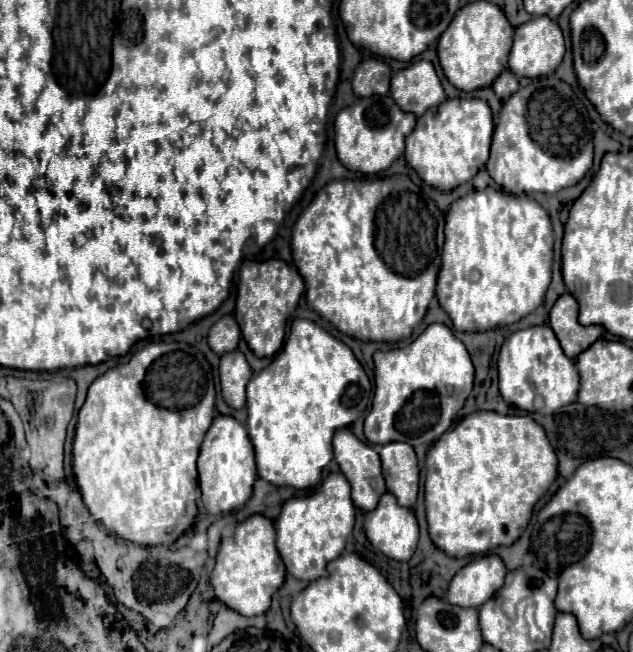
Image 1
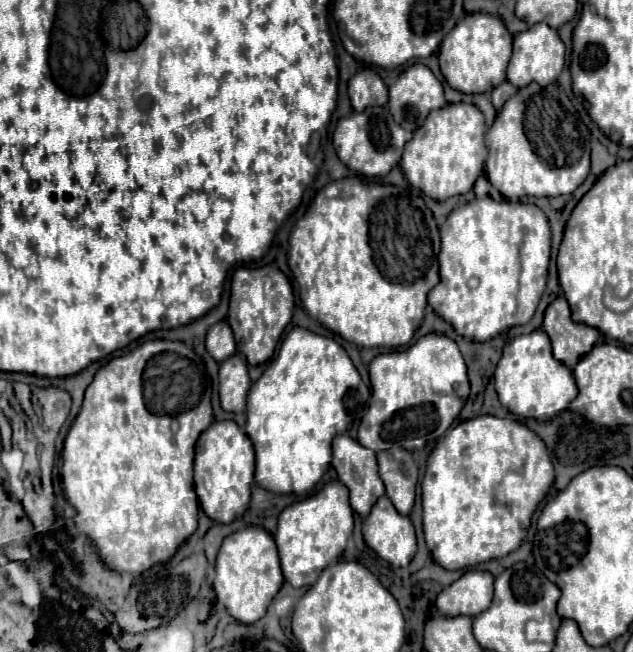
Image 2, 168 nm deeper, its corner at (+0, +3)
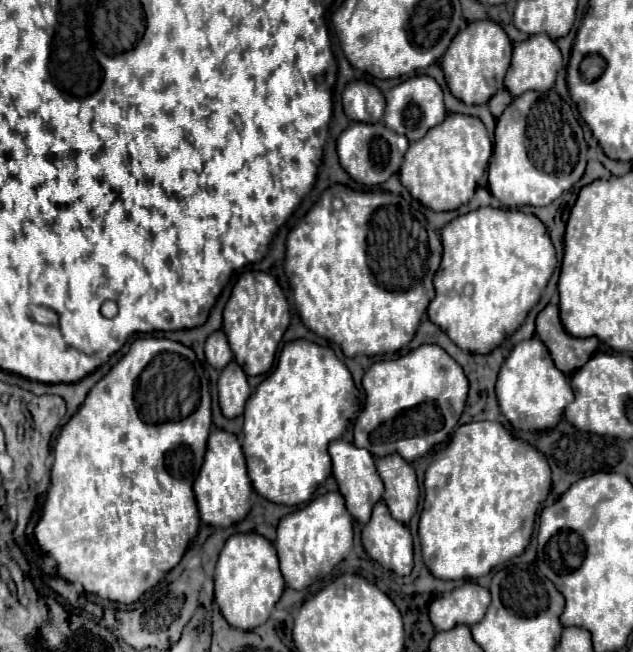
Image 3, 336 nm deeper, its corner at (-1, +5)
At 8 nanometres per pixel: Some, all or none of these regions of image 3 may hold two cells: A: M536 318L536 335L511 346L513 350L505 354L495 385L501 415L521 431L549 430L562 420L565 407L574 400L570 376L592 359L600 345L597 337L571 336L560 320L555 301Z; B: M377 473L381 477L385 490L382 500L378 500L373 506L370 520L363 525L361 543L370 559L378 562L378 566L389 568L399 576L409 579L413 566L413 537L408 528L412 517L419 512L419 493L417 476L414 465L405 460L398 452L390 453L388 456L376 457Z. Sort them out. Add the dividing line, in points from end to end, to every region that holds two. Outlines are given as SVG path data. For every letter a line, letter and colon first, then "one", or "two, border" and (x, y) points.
A: two, border (536, 334), (547, 348), (556, 367), (569, 377)
B: two, border (382, 498), (390, 513), (407, 525)

